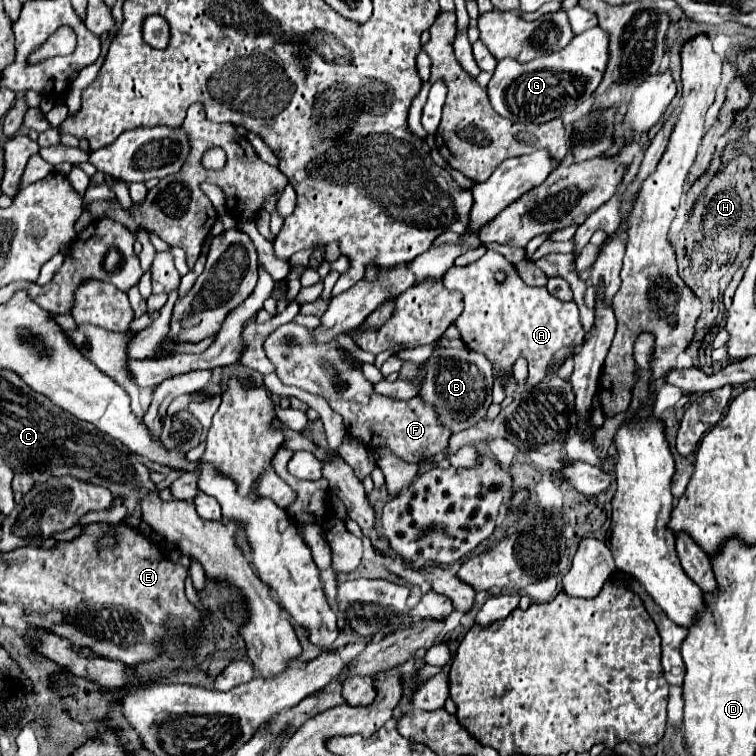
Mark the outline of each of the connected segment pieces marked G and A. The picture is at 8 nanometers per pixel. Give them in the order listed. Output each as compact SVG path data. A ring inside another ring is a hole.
M593 27L575 37L565 49L533 59L529 63L517 63L513 59L503 59L497 63L493 79L487 85L491 107L511 121L531 121L547 123L555 117L571 113L579 103L587 101L597 89L607 63L609 39L605 31Z
M491 249L479 261L467 267L451 267L441 281L445 289L459 291L463 295L465 309L453 321L461 333L461 341L471 351L483 353L493 365L493 371L503 371L501 385L507 397L519 389L519 383L513 377L513 365L517 359L527 359L529 365L525 387L537 385L547 375L559 371L561 363L551 365L557 351L577 349L585 341L585 331L579 323L579 309L575 301L559 301L547 291L547 287L527 285L519 277L515 265ZM499 271L505 273L505 281L495 279Z

